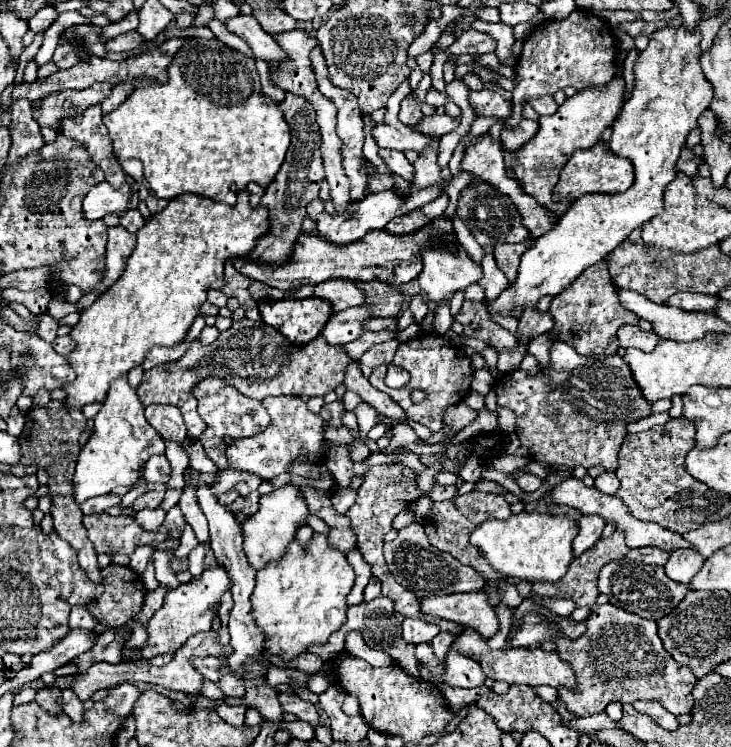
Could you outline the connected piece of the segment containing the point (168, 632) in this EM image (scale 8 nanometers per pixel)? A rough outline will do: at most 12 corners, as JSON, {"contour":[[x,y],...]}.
{"contour":[[226,570],[166,592],[146,624],[142,658],[176,652],[210,632],[230,588]]}

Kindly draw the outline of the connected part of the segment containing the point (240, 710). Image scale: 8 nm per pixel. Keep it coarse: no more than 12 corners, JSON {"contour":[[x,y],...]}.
{"contour":[[220,704],[218,716],[230,726],[244,724],[246,706]]}

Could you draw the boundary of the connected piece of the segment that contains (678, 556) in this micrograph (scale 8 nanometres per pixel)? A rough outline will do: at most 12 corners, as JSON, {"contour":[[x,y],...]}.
{"contour":[[696,550],[672,552],[664,570],[688,584],[704,566]]}

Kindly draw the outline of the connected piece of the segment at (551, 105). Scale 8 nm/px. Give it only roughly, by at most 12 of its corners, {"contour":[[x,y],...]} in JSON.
{"contour":[[532,96],[528,104],[540,114],[554,114],[552,96]]}

